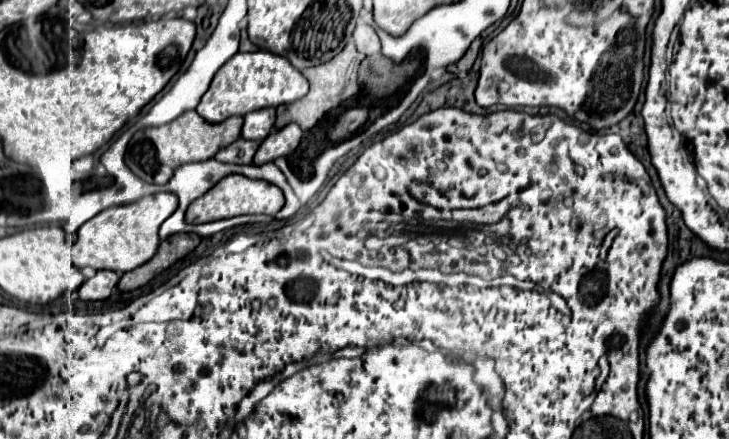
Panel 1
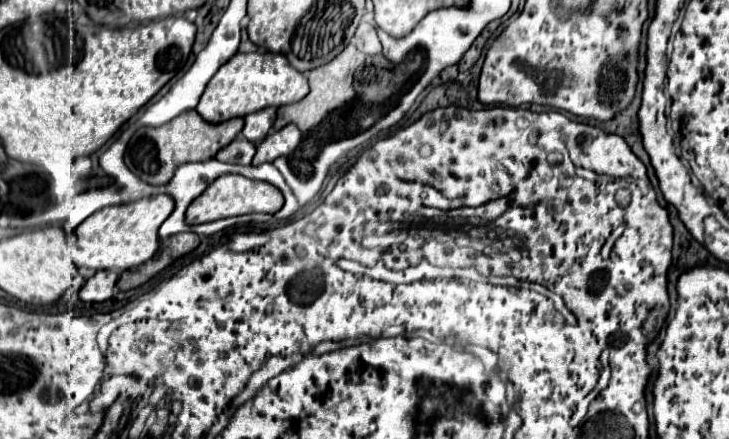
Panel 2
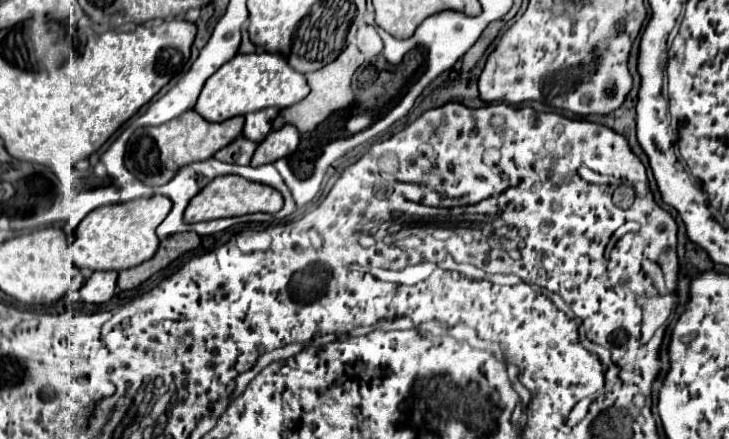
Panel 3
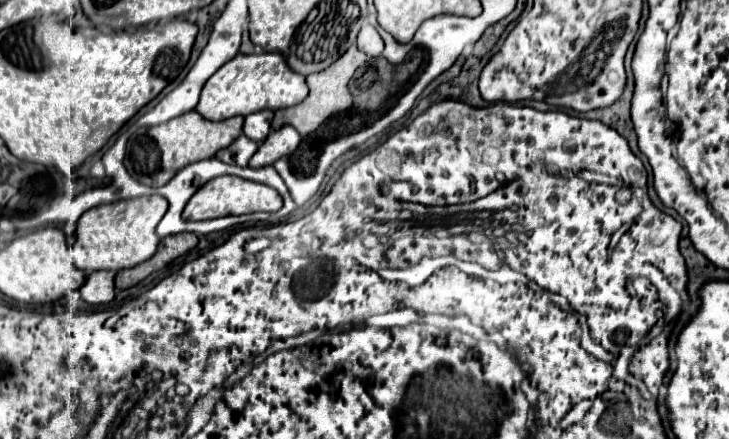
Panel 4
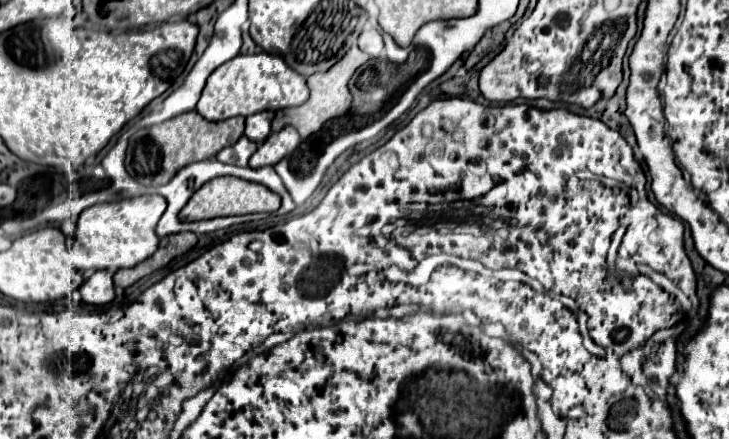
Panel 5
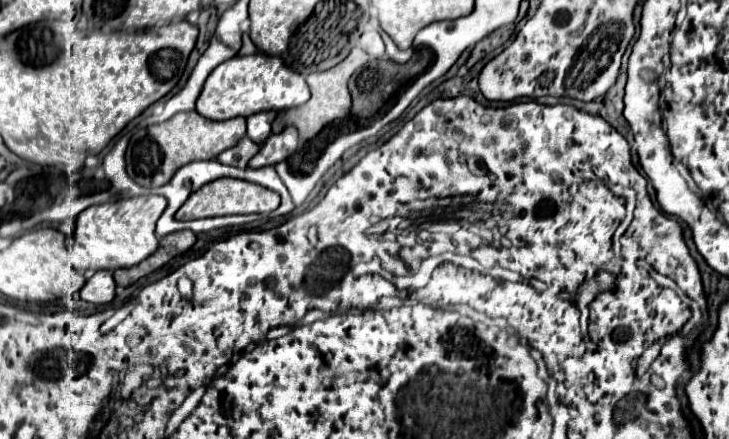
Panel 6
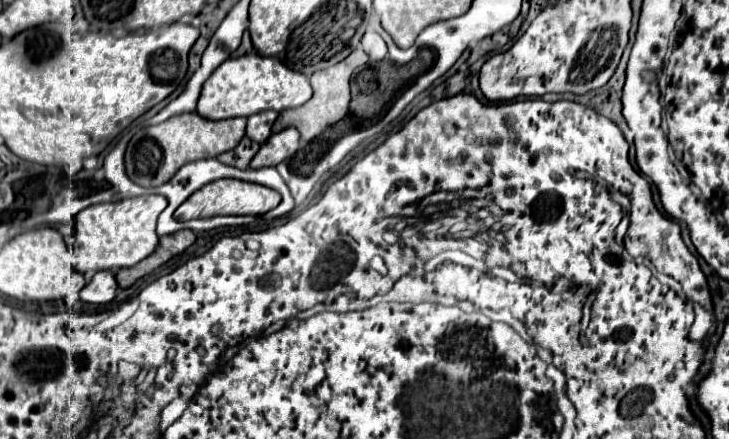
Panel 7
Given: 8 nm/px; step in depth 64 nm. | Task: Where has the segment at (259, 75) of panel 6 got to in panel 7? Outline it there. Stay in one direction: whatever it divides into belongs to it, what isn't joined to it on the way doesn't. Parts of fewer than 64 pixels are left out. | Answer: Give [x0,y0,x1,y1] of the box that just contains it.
[196,52,312,120]

